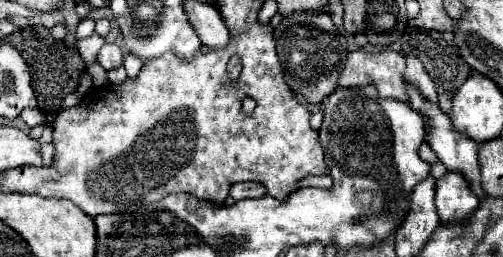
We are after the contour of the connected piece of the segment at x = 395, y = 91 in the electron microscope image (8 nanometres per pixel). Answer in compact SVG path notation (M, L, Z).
M354 51L348 55L344 71L340 73L340 85L364 87L374 83L382 99L408 103L408 95L404 91L404 69L406 55L400 51Z

